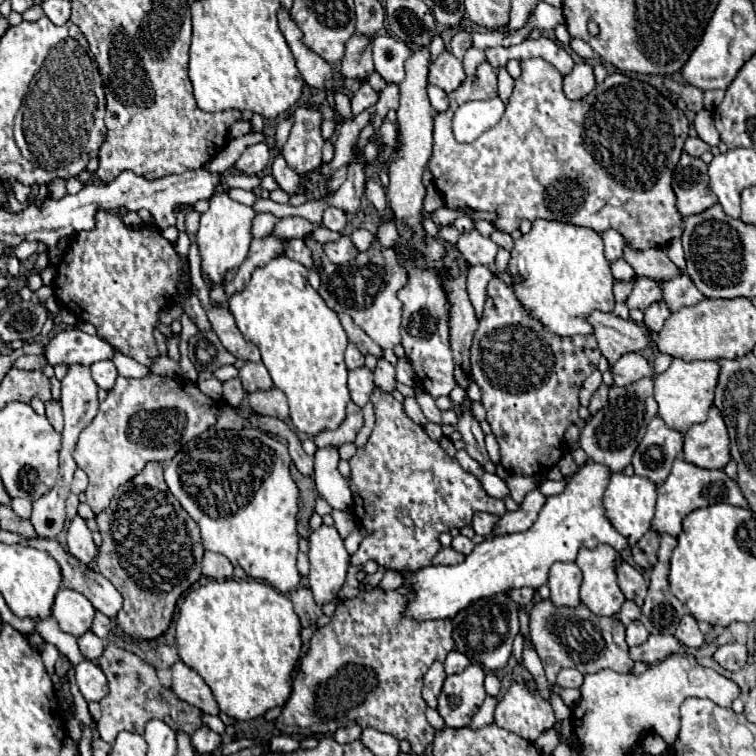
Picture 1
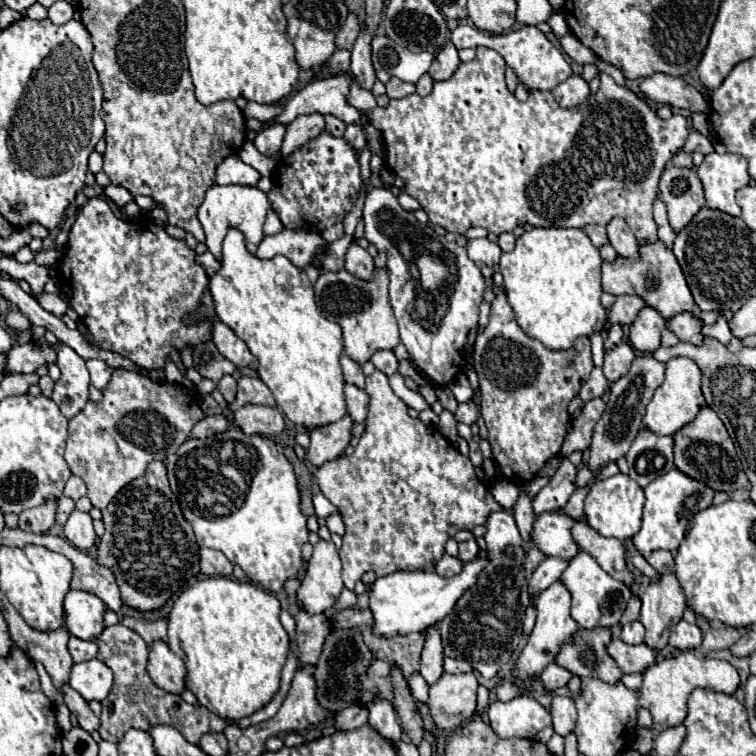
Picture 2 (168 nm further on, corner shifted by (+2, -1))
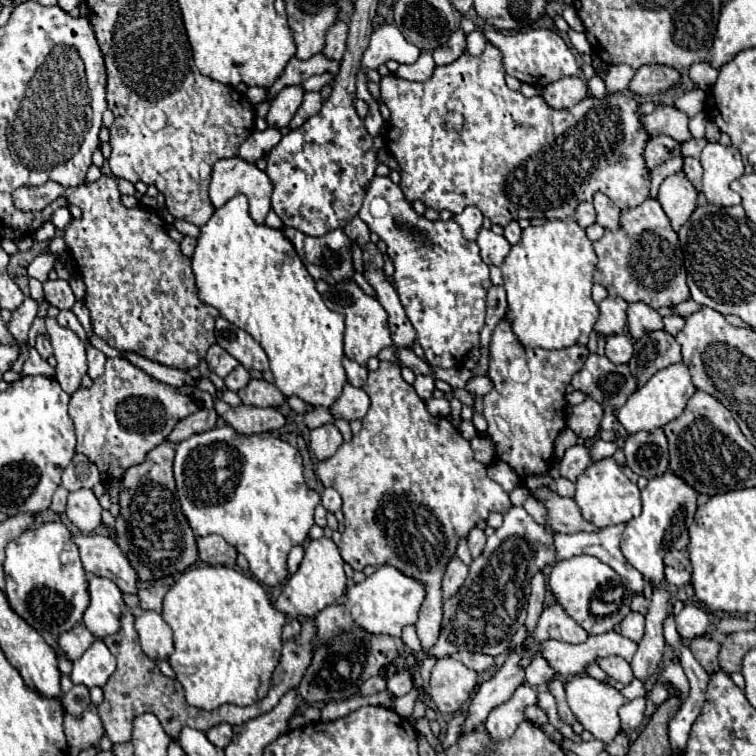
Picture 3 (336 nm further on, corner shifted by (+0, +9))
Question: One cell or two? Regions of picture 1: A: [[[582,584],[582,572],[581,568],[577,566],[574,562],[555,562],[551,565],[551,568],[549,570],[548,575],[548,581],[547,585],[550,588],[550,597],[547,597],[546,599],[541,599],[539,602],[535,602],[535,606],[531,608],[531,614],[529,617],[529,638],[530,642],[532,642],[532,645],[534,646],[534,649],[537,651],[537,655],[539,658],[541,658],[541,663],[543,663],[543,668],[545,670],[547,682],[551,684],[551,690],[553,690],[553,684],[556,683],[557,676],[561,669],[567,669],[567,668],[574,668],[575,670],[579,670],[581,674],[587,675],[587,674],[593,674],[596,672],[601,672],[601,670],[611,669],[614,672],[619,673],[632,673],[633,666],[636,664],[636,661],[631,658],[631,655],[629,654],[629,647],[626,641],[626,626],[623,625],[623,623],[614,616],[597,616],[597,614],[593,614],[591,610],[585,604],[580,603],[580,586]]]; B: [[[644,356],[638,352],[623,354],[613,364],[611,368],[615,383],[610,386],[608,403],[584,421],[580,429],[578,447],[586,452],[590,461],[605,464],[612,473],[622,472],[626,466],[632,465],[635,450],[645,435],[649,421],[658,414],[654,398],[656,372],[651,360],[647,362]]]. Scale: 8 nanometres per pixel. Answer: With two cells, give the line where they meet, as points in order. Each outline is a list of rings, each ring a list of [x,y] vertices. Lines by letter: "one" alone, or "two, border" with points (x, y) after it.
A: two, border (550, 597), (556, 605), (574, 606), (580, 603)
B: two, border (653, 379), (644, 376), (627, 385), (613, 385)

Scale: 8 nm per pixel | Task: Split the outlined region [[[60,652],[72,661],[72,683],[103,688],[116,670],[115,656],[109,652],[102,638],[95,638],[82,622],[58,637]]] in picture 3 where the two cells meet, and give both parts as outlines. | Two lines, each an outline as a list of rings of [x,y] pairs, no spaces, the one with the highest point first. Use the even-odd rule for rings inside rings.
[[[79,622],[58,637],[58,647],[60,652],[73,662],[81,657],[95,640],[95,636],[85,627],[85,624]]]
[[[96,638],[93,645],[72,663],[72,683],[84,685],[88,690],[92,687],[103,688],[116,670],[115,656],[109,652],[102,638]]]

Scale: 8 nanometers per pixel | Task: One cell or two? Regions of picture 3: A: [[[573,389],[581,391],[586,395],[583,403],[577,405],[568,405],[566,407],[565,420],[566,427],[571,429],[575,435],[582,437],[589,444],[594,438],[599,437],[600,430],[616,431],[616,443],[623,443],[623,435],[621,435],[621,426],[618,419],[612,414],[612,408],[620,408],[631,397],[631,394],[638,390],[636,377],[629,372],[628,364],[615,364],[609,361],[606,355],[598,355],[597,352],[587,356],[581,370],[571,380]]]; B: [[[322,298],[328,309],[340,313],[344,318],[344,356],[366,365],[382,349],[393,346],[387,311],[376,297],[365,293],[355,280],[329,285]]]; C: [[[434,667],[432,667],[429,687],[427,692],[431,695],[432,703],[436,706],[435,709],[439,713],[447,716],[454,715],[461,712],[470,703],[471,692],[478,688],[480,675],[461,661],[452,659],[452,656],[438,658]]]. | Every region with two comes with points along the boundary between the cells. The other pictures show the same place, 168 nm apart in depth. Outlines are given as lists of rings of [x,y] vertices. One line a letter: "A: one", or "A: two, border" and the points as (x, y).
A: two, border (586, 397), (590, 396), (593, 398), (603, 409), (599, 425), (600, 429)
B: one
C: one

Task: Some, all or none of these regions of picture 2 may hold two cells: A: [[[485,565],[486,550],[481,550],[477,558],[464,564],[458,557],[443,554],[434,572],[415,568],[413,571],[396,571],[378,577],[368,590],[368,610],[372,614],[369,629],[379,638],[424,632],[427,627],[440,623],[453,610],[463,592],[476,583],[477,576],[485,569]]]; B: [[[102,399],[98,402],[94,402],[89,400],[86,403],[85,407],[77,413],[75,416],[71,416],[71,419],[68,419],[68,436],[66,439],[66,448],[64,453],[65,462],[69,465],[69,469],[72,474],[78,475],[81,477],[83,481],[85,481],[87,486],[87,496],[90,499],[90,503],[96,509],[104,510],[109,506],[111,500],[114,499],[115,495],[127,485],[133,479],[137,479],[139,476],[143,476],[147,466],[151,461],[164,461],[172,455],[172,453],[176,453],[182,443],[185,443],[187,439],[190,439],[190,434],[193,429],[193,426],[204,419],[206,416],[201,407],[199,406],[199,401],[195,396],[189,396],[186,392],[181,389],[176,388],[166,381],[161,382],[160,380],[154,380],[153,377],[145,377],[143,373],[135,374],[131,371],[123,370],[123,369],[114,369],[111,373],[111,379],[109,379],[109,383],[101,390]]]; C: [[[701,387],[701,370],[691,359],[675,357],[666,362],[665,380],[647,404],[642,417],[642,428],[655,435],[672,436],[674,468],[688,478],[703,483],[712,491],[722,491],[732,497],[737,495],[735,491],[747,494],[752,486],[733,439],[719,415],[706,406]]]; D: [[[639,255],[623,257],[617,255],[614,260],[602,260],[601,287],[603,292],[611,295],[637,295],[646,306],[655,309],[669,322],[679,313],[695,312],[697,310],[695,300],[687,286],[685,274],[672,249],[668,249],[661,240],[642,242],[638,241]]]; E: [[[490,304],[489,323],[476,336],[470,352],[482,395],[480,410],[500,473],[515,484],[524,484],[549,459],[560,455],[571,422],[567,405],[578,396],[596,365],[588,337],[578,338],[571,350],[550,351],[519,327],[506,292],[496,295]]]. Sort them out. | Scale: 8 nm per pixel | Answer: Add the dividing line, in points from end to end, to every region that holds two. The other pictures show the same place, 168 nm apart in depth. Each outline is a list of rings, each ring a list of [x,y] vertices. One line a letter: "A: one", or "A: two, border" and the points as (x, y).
A: two, border (463, 564), (460, 571), (450, 577), (440, 576), (434, 572)
B: one
C: two, border (705, 406), (689, 422), (671, 435)
D: one
E: one

